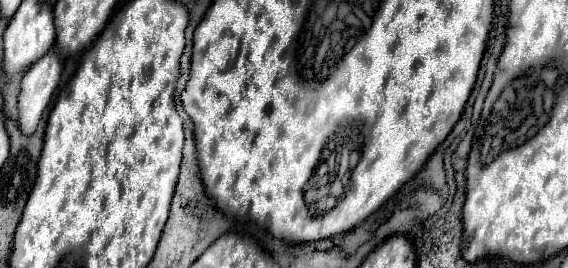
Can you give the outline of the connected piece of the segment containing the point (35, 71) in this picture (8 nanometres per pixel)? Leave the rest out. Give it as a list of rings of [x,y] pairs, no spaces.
[[[50,50],[40,60],[36,60],[22,78],[22,90],[18,98],[20,130],[24,134],[34,134],[42,112],[46,110],[54,90],[60,84],[62,56],[58,50]]]

